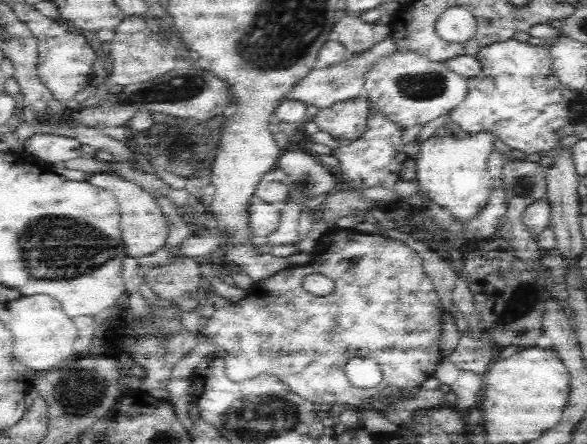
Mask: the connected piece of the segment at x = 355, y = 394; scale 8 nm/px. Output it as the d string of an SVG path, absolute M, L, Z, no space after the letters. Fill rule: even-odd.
M328 228L327 231L317 239L317 243L314 252L311 253L313 259L304 266L295 266L286 270L278 271L275 275L263 279L263 281L253 282L248 290L246 290L246 296L239 301L232 302L231 300L225 300L223 296L215 296L213 300L214 313L209 319L200 320L201 323L205 323L205 327L196 327L199 336L201 338L210 339L210 342L214 345L215 349L221 348L227 355L224 357L224 366L226 376L235 383L241 383L241 381L247 381L247 379L253 379L257 375L275 375L281 383L285 383L285 387L291 391L301 395L303 399L307 399L307 402L311 402L313 405L317 405L325 413L331 413L327 405L339 405L343 408L345 405L349 407L356 407L363 409L371 400L373 395L379 397L379 391L383 391L385 387L396 387L399 390L411 391L414 387L420 387L420 385L431 376L434 375L436 365L439 365L443 356L440 352L439 339L441 339L441 305L439 305L439 297L435 293L435 287L431 283L431 279L427 277L425 269L423 269L423 261L421 257L409 249L401 240L389 241L385 239L385 235L375 235L361 233L361 231L354 231L351 228ZM321 274L329 277L335 283L335 291L325 295L325 297L315 297L307 293L303 289L303 280L306 275ZM351 357L369 357L369 359L375 359L381 367L381 373L383 373L383 379L379 385L371 387L371 389L359 389L359 387L353 387L351 381L347 379L345 375L345 365Z

